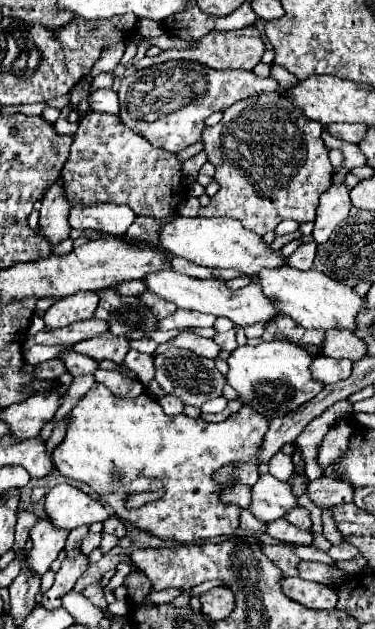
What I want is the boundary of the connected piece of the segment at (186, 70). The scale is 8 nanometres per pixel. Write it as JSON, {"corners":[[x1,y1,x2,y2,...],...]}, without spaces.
{"corners":[[167,61,123,77,119,87,119,119,131,131,151,141,151,145,179,153,201,141,205,119,211,113,225,111,233,103,265,91,277,91,277,81,273,77,261,79,243,69,217,71,197,61]]}

